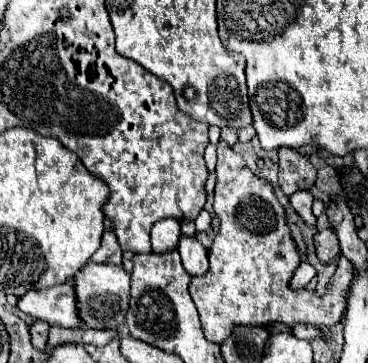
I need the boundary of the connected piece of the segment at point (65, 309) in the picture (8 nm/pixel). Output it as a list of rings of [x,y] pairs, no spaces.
[[[73,281],[41,291],[31,289],[27,291],[27,295],[19,299],[17,307],[33,319],[47,321],[49,325],[59,325],[67,329],[83,327],[83,321],[79,321],[79,311],[75,305]]]

